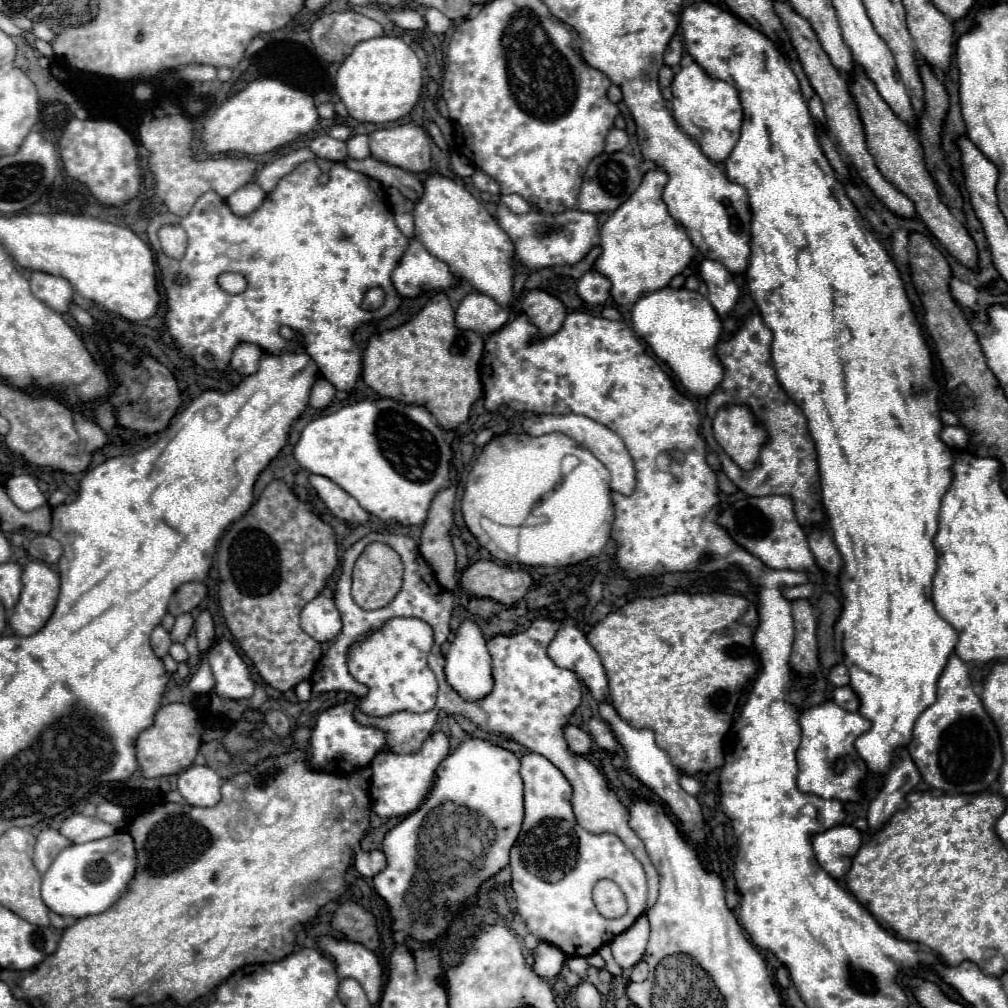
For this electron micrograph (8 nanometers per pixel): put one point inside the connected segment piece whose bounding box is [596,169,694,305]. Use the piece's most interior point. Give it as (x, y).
(642, 246)

